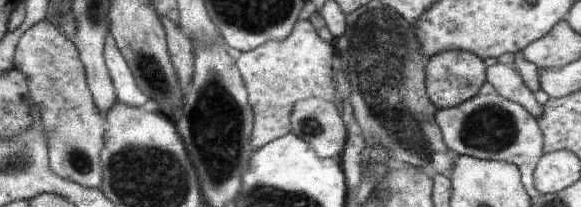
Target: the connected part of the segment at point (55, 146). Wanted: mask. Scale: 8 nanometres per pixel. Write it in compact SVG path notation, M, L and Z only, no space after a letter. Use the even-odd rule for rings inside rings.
M45 19L24 33L18 45L16 67L27 74L32 101L41 108L46 125L49 165L65 179L99 188L105 179L102 151L109 119L99 109L88 79L86 64L74 40Z

